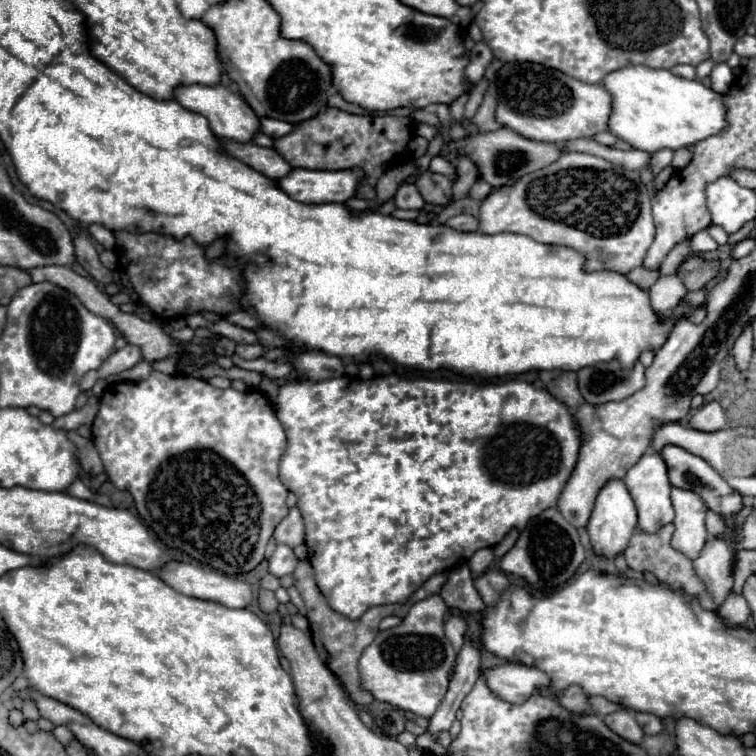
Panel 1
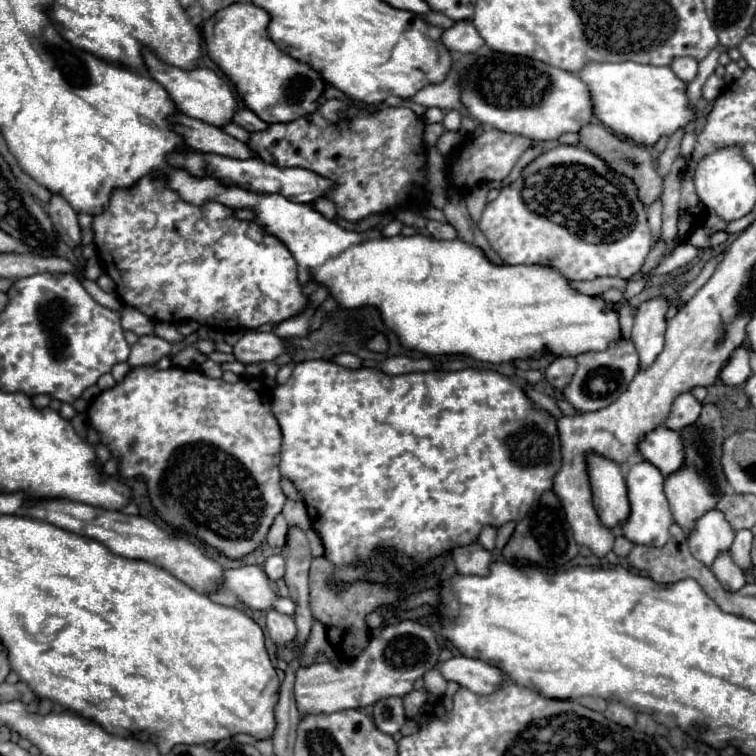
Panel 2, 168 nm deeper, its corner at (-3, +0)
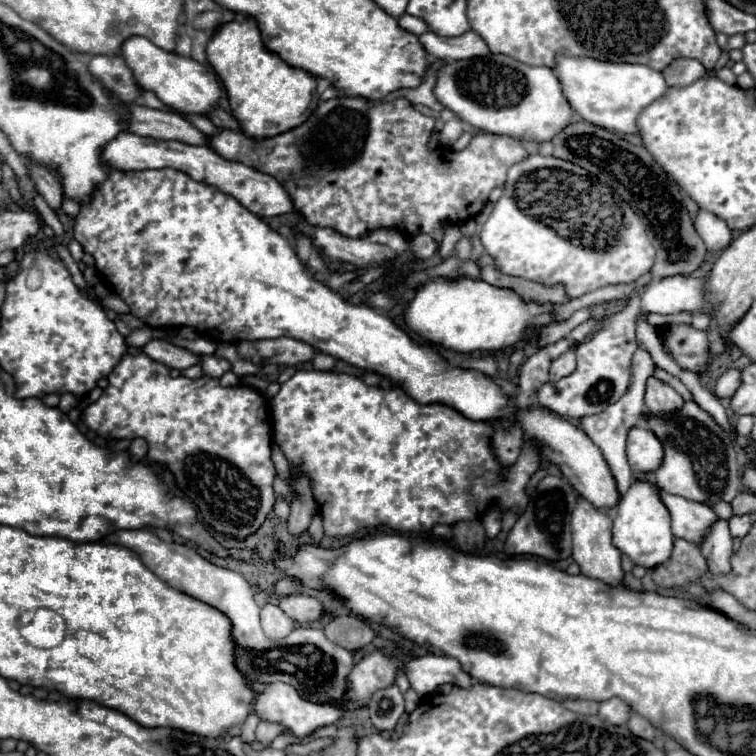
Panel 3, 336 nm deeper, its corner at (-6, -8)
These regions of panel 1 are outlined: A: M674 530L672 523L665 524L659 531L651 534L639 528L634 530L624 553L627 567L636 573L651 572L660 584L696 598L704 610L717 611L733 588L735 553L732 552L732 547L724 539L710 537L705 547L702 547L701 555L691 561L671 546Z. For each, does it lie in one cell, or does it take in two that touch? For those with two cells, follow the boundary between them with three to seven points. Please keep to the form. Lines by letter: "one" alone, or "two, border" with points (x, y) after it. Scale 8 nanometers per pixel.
A: two, border (692, 561), (694, 572), (704, 585), (706, 593), (712, 599), (717, 609)

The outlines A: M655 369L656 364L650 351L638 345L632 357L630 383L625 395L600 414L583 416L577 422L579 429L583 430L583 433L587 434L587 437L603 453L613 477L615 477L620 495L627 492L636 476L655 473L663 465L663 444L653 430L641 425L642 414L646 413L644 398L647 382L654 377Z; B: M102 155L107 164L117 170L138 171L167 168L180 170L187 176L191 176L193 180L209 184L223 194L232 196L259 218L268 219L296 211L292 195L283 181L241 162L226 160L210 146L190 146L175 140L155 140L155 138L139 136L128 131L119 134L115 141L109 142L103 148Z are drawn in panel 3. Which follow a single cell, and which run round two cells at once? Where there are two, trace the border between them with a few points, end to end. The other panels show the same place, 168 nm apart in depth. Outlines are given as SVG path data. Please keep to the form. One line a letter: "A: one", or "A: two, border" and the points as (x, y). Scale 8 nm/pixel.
A: two, border (641, 425), (633, 427), (625, 440), (626, 456), (635, 476)
B: one

